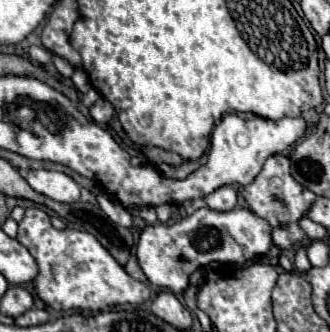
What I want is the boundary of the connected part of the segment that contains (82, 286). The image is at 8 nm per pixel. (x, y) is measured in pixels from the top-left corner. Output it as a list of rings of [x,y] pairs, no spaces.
[[[28,208],[22,222],[18,224],[18,236],[16,240],[28,248],[28,252],[38,262],[38,276],[36,276],[36,292],[40,300],[44,300],[48,306],[56,310],[106,310],[116,304],[138,304],[150,298],[150,290],[144,282],[132,278],[126,274],[126,270],[112,258],[112,254],[90,234],[84,230],[56,230],[52,228],[48,216],[40,208]]]

